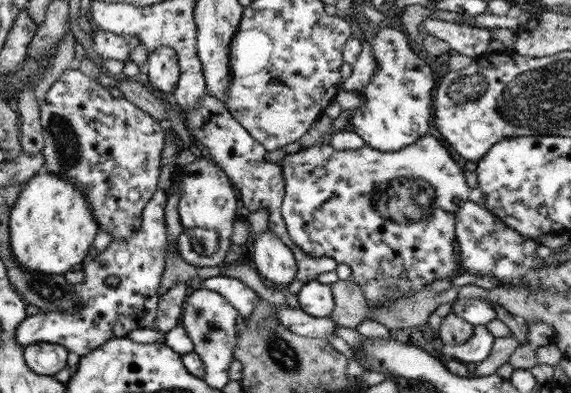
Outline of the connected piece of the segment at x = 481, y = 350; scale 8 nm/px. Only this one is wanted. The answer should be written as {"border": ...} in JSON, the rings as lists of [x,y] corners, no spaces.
{"border":[[[476,325],[473,334],[466,340],[466,343],[458,345],[446,345],[435,343],[441,350],[442,355],[455,357],[458,361],[472,366],[484,361],[491,352],[495,337],[488,331],[485,325]]]}

